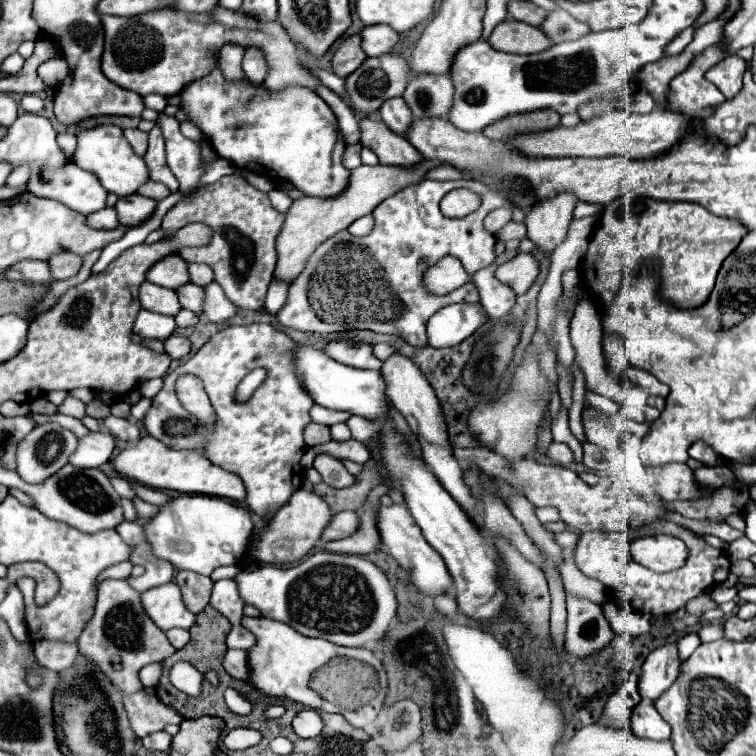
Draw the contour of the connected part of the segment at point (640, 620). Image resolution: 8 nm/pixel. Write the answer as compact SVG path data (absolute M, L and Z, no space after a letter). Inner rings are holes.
M606 602L602 608L604 608L604 614L606 614L614 634L642 636L642 634L650 632L650 618L646 614L622 608L616 602Z

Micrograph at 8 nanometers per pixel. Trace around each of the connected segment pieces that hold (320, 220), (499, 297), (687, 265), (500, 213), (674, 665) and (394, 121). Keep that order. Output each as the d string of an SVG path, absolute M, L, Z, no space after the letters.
M422 160L414 166L358 166L356 170L350 172L348 178L348 188L340 196L332 196L328 200L318 200L312 196L304 196L294 200L290 210L286 212L286 222L282 226L282 232L276 240L276 250L278 250L278 264L274 270L274 276L292 282L304 268L308 256L316 250L320 242L326 238L334 236L336 232L348 228L354 220L370 214L382 200L388 196L400 192L406 186L412 186L420 180L426 178L426 174L438 166L446 166L446 162L440 160Z
M504 250L496 260L494 264L490 264L488 268L484 270L478 270L474 276L472 276L472 282L476 284L478 292L480 292L480 304L484 306L484 310L488 312L488 318L492 322L504 318L510 314L512 306L514 306L514 300L516 300L516 294L512 292L512 288L508 288L506 284L500 284L500 280L496 280L496 268L508 260L512 260L520 250Z
M618 198L604 208L600 226L592 234L580 272L582 286L600 298L604 306L610 306L628 274L654 268L662 278L658 296L676 308L692 310L708 300L724 258L738 246L746 232L740 222L712 216L694 202Z
M496 208L496 210L492 210L492 212L484 218L484 226L486 226L492 234L496 234L506 222L510 222L510 218L512 218L510 208Z
M666 644L654 650L642 666L642 674L638 680L640 696L658 700L660 694L674 684L678 672L680 672L680 660L676 644Z
M390 98L382 104L380 108L380 118L386 122L386 126L396 132L396 134L404 134L412 122L412 112L410 108L404 104L404 98Z

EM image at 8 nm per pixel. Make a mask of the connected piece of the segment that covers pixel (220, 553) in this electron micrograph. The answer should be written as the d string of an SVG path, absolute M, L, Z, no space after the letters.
M176 496L144 524L144 536L156 560L168 560L176 570L192 570L202 576L210 576L220 566L236 564L250 534L250 512L216 496Z

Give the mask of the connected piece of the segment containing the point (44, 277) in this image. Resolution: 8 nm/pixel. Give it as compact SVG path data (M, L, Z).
M22 260L20 264L8 268L8 272L4 272L4 276L8 280L24 280L24 282L34 282L34 284L52 280L48 264L40 262L40 260Z

